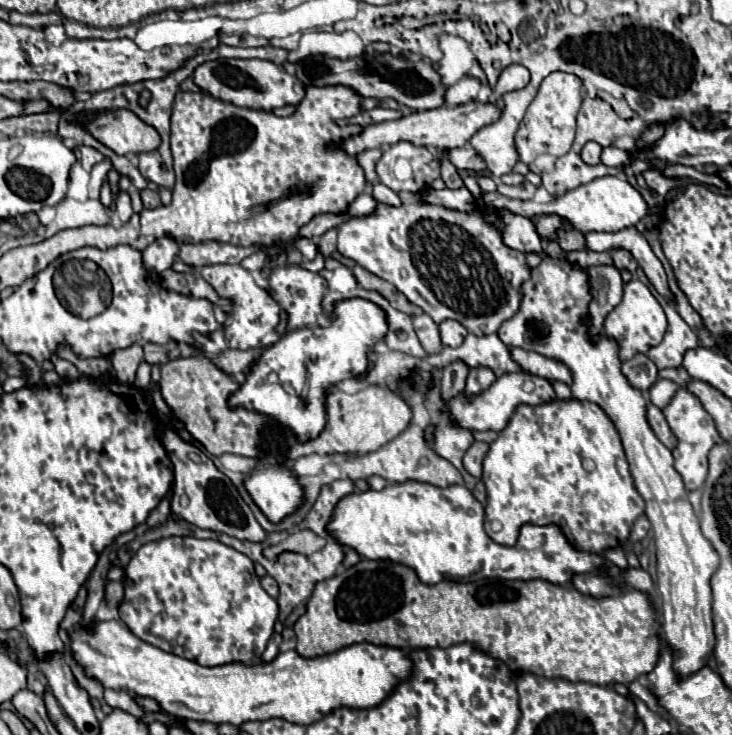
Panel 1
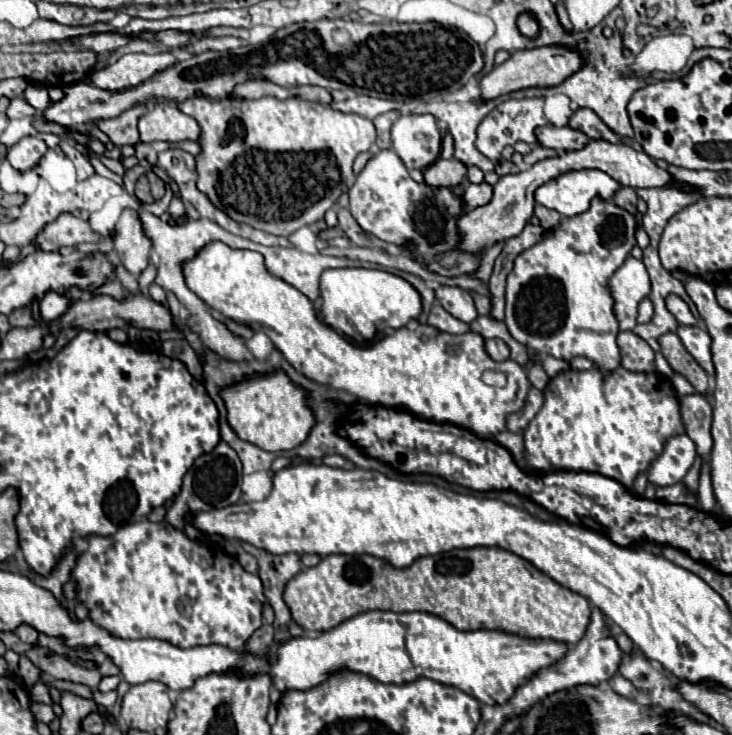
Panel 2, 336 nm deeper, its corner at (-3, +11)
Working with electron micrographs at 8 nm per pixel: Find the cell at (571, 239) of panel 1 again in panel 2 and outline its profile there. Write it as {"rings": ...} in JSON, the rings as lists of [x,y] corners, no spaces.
{"rings":[[[537,205],[537,207],[535,207],[535,215],[539,217],[543,229],[553,229],[553,227],[557,227],[557,225],[561,223],[561,215],[555,213],[553,209],[543,207],[543,205]]]}

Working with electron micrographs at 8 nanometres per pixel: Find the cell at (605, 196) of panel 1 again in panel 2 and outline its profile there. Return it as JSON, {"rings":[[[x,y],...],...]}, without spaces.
{"rings":[[[583,169],[565,173],[535,191],[537,203],[559,211],[563,217],[575,217],[585,213],[595,197],[601,201],[613,199],[621,185],[599,169]]]}

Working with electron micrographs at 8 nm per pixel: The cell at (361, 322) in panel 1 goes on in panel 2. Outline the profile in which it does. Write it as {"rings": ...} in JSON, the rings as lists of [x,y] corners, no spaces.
{"rings":[[[327,269],[321,275],[319,289],[323,299],[319,319],[357,343],[367,343],[375,339],[387,327],[405,327],[421,313],[421,295],[415,291],[415,287],[397,275],[379,269]]]}

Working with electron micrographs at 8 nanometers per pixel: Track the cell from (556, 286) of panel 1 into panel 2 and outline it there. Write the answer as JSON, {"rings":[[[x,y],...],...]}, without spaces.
{"rings":[[[595,201],[587,213],[563,219],[553,233],[547,233],[537,245],[523,251],[515,259],[515,267],[507,277],[505,325],[513,339],[539,355],[553,355],[563,361],[587,357],[597,369],[611,373],[621,367],[621,349],[617,345],[619,323],[613,311],[615,299],[609,291],[611,275],[623,265],[635,245],[635,217],[619,209],[613,201]]]}

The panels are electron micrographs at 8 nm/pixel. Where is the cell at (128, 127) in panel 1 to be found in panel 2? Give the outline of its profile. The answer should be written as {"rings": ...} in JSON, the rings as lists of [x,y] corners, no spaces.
{"rings":[[[161,101],[157,105],[151,105],[147,113],[139,119],[139,135],[143,143],[153,141],[197,141],[199,137],[199,123],[181,113],[173,101]]]}

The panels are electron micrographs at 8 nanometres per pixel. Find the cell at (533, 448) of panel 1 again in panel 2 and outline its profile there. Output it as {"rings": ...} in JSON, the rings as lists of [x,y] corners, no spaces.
{"rings":[[[619,367],[615,373],[603,375],[599,369],[575,371],[567,369],[553,377],[545,387],[545,401],[541,411],[523,429],[523,453],[527,473],[549,473],[549,471],[585,471],[599,473],[619,481],[631,491],[639,473],[647,473],[649,465],[663,451],[665,441],[675,433],[685,433],[679,415],[679,401],[671,381],[661,373],[631,373]]]}

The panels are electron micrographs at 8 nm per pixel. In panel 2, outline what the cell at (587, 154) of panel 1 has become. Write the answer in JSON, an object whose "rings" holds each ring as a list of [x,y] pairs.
{"rings":[[[577,109],[569,121],[569,127],[583,131],[591,139],[603,139],[609,143],[627,143],[625,137],[613,133],[591,109]]]}

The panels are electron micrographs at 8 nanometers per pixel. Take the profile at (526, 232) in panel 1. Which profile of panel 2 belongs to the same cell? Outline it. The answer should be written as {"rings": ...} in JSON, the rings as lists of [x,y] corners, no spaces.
{"rings":[[[469,183],[463,193],[463,201],[467,203],[469,209],[477,209],[477,207],[487,205],[491,201],[491,197],[493,197],[493,187],[489,183],[479,183],[479,185]]]}

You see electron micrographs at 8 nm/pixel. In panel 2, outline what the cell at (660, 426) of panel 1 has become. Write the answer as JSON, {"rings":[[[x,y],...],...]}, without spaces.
{"rings":[[[673,435],[667,439],[663,453],[651,463],[647,471],[649,483],[655,487],[669,487],[683,481],[695,459],[695,443],[687,435]]]}

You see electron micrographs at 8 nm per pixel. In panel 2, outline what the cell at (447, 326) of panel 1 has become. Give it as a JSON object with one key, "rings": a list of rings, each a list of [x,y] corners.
{"rings":[[[439,287],[435,291],[435,297],[443,305],[443,309],[447,309],[447,313],[451,313],[455,319],[459,319],[463,323],[471,323],[473,319],[477,319],[477,309],[473,305],[471,295],[465,289]]]}

